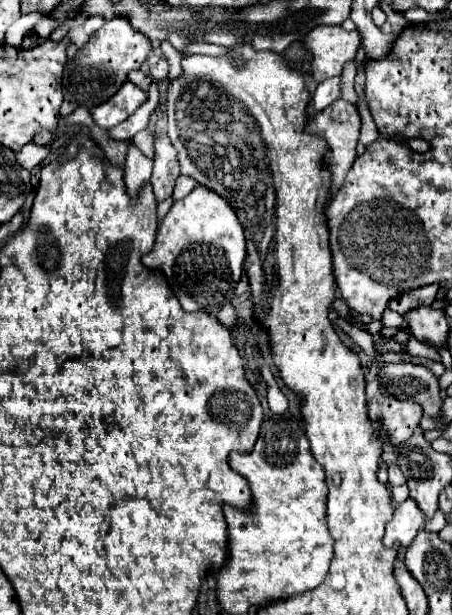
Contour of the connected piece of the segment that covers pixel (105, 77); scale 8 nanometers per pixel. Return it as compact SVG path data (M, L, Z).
M115 17L107 21L99 31L89 37L83 49L79 49L71 59L67 59L63 69L63 105L59 109L59 115L67 117L77 107L93 109L111 99L127 81L129 71L143 65L149 51L151 41L141 31L133 29L125 17Z

